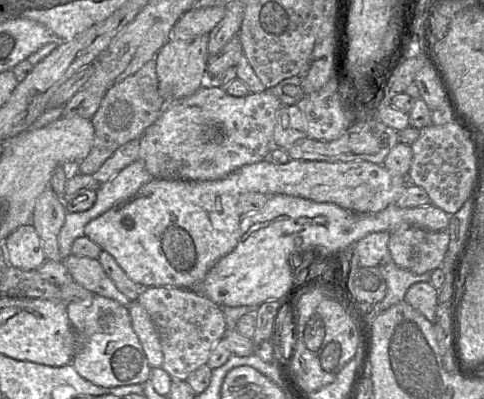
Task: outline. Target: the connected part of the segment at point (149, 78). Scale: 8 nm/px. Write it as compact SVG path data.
M155 57L145 63L136 73L108 89L100 106L91 119L94 140L89 155L77 164L77 172L90 175L124 144L138 139L159 117L165 107L165 100L158 89Z

